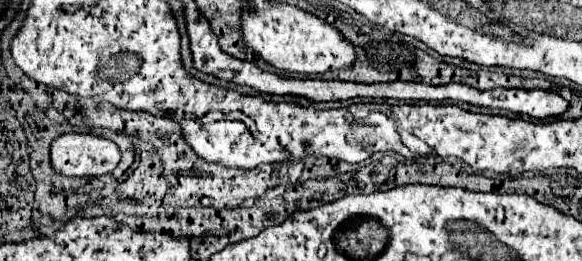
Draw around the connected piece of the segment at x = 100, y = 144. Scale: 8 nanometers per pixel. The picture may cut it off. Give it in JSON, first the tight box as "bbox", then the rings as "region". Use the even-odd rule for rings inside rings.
{"bbox":[50,134,120,178],"region":[[[64,134],[56,138],[50,146],[50,164],[58,174],[70,178],[82,176],[102,176],[116,168],[120,160],[120,150],[114,142],[82,136],[82,134]]]}

